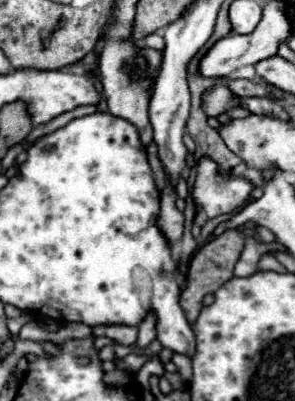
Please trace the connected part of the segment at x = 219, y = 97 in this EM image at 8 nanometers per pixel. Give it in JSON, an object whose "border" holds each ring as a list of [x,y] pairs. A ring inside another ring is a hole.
{"border":[[[224,83],[206,91],[206,95],[204,95],[204,109],[206,109],[206,113],[210,117],[220,117],[226,111],[230,111],[232,107],[240,107],[240,97],[234,95],[230,91],[230,87],[226,87]]]}

